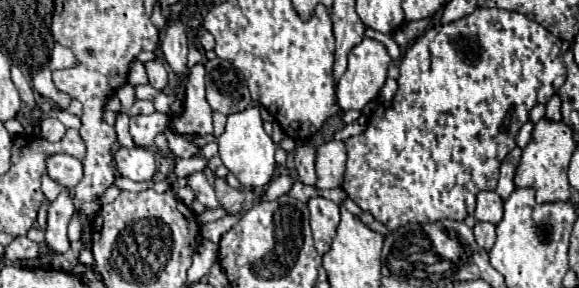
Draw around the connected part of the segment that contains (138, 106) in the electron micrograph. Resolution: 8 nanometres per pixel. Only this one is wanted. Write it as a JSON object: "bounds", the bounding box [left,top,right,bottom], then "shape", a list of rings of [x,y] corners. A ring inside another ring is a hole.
{"bounds":[128,100,156,116],"shape":[[[136,100],[136,102],[132,104],[132,108],[128,110],[128,116],[138,116],[138,114],[152,114],[152,112],[156,112],[156,110],[154,110],[154,104],[152,104],[150,100]]]}

